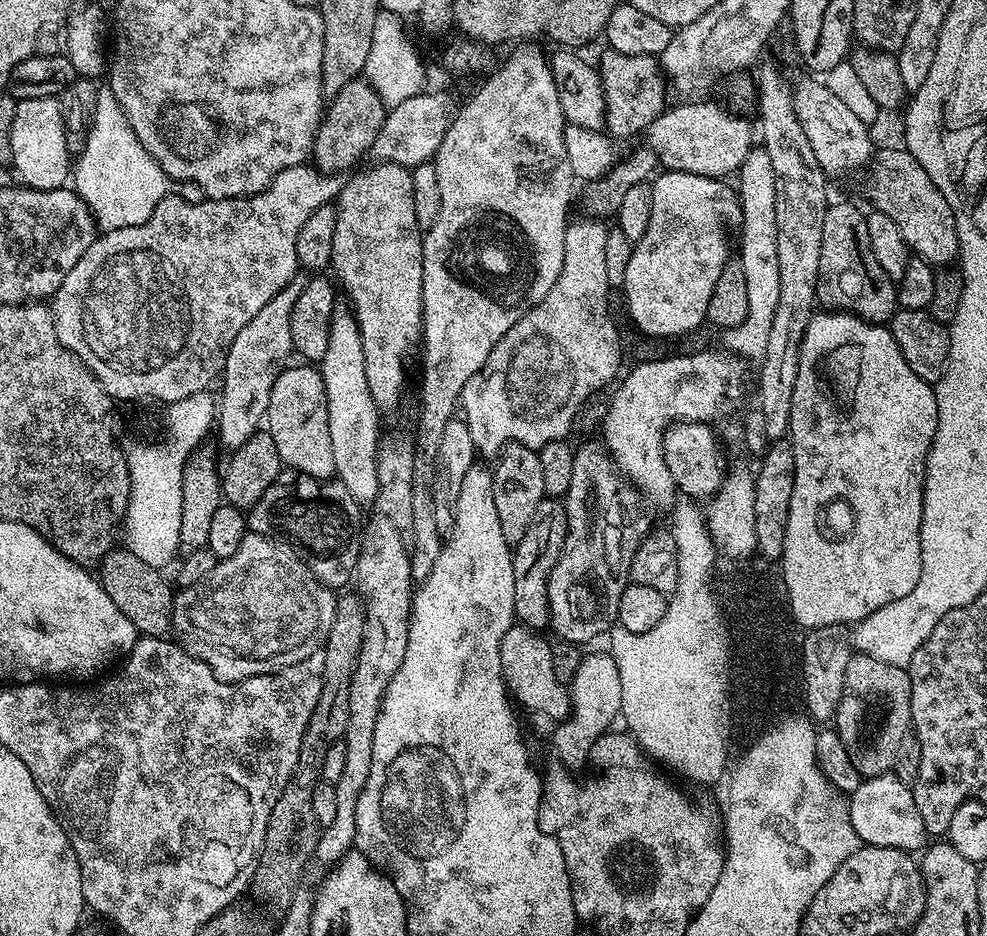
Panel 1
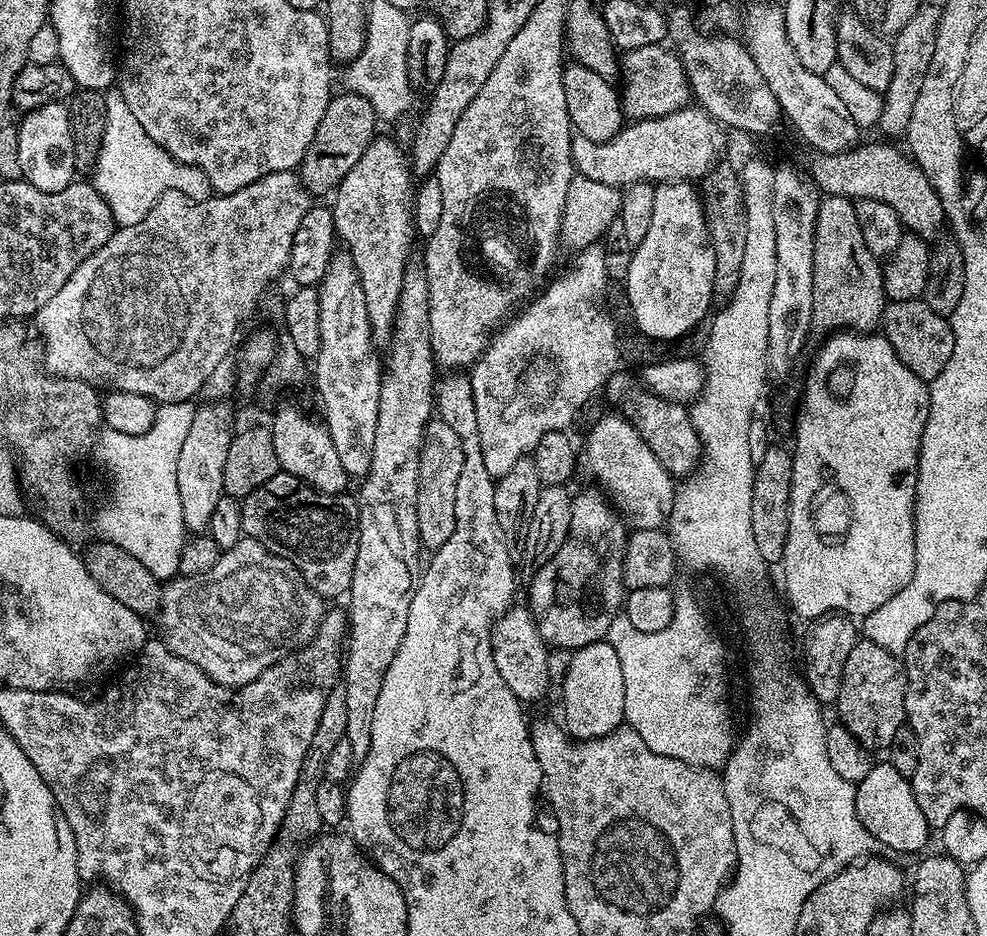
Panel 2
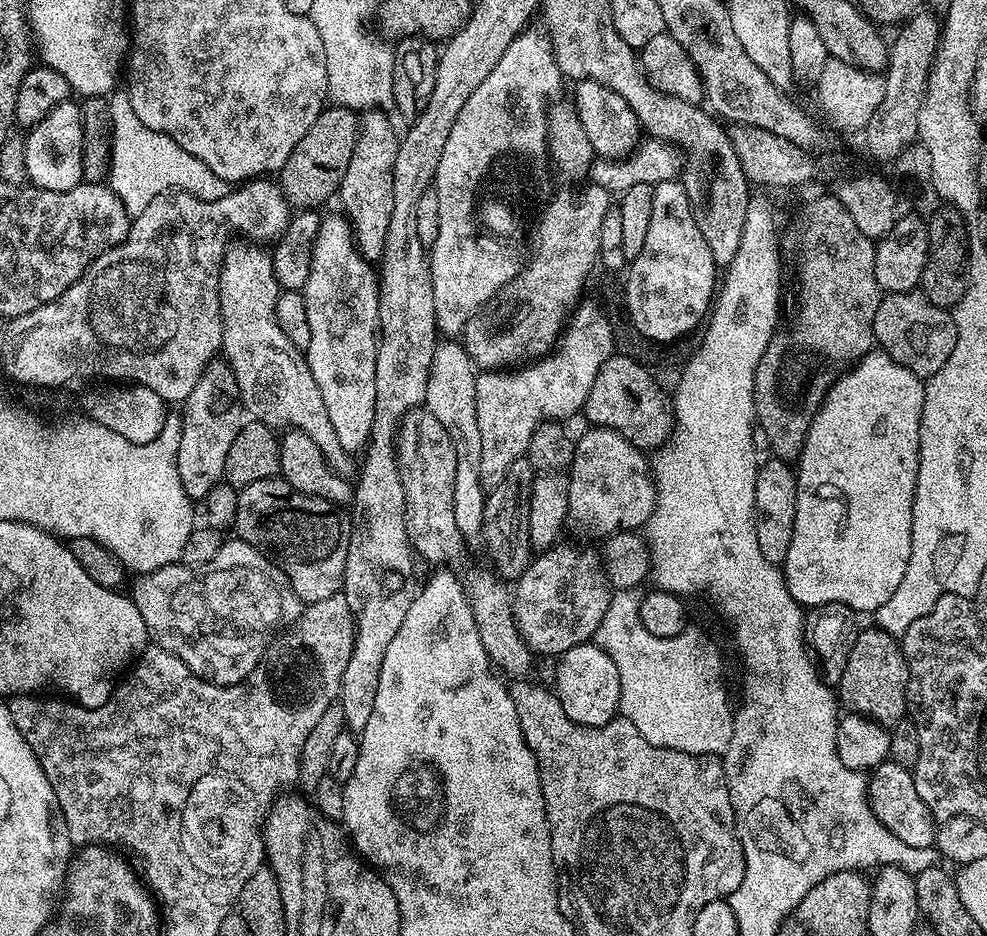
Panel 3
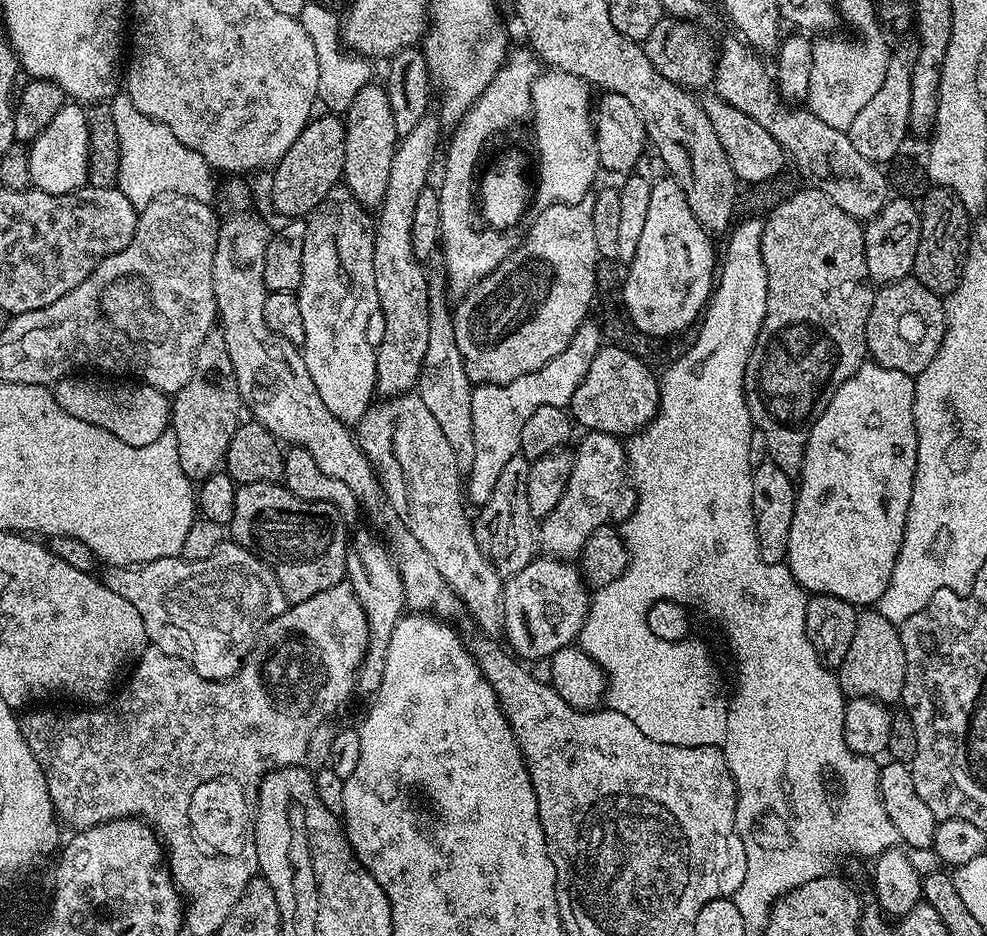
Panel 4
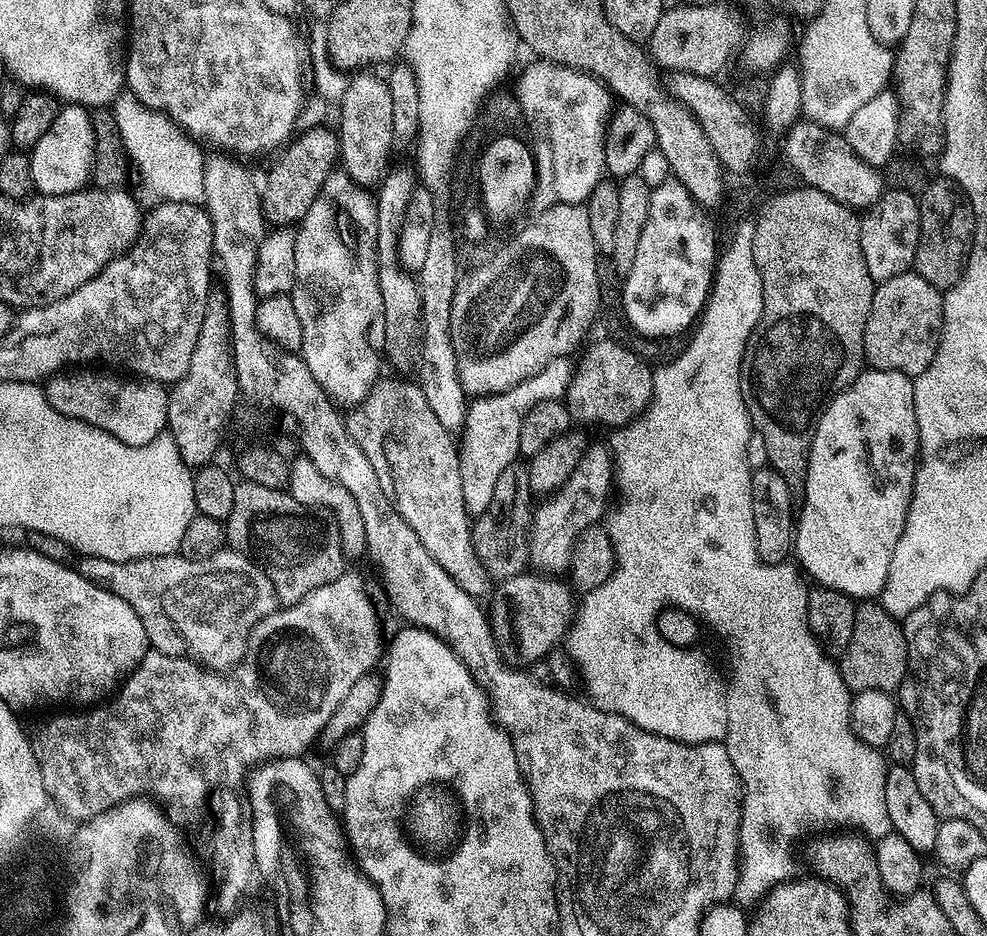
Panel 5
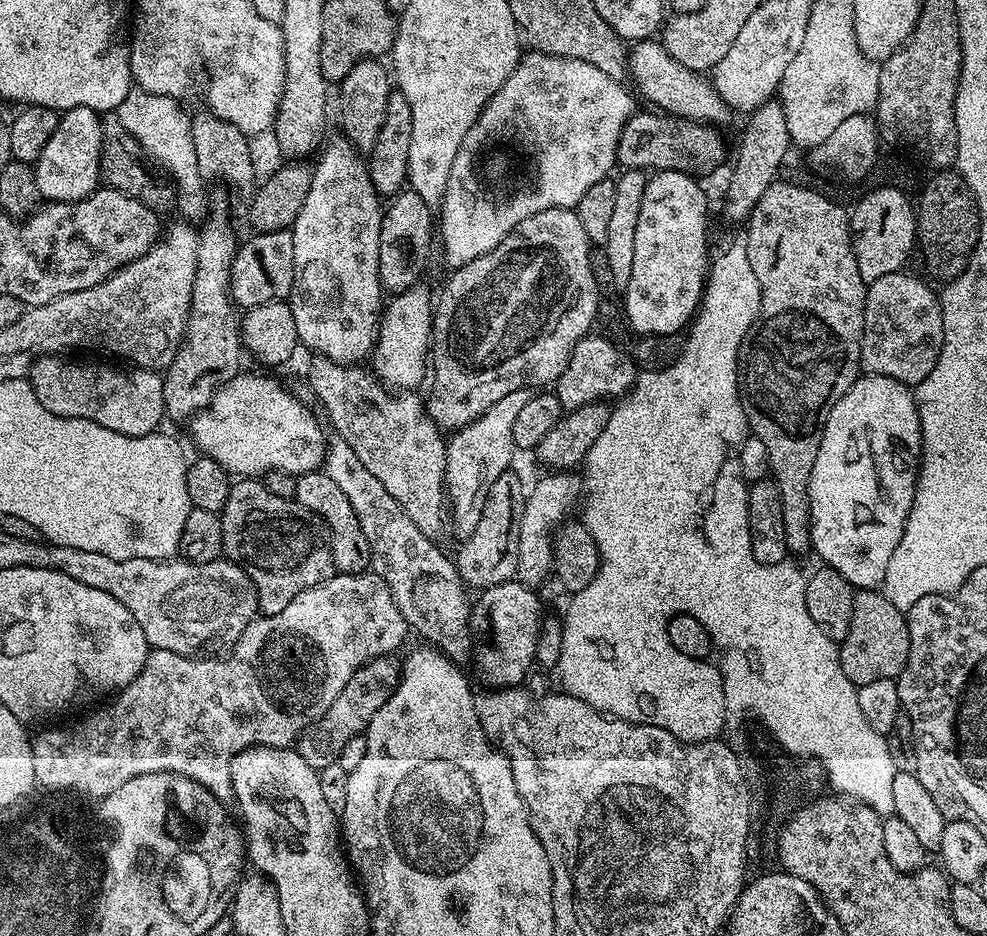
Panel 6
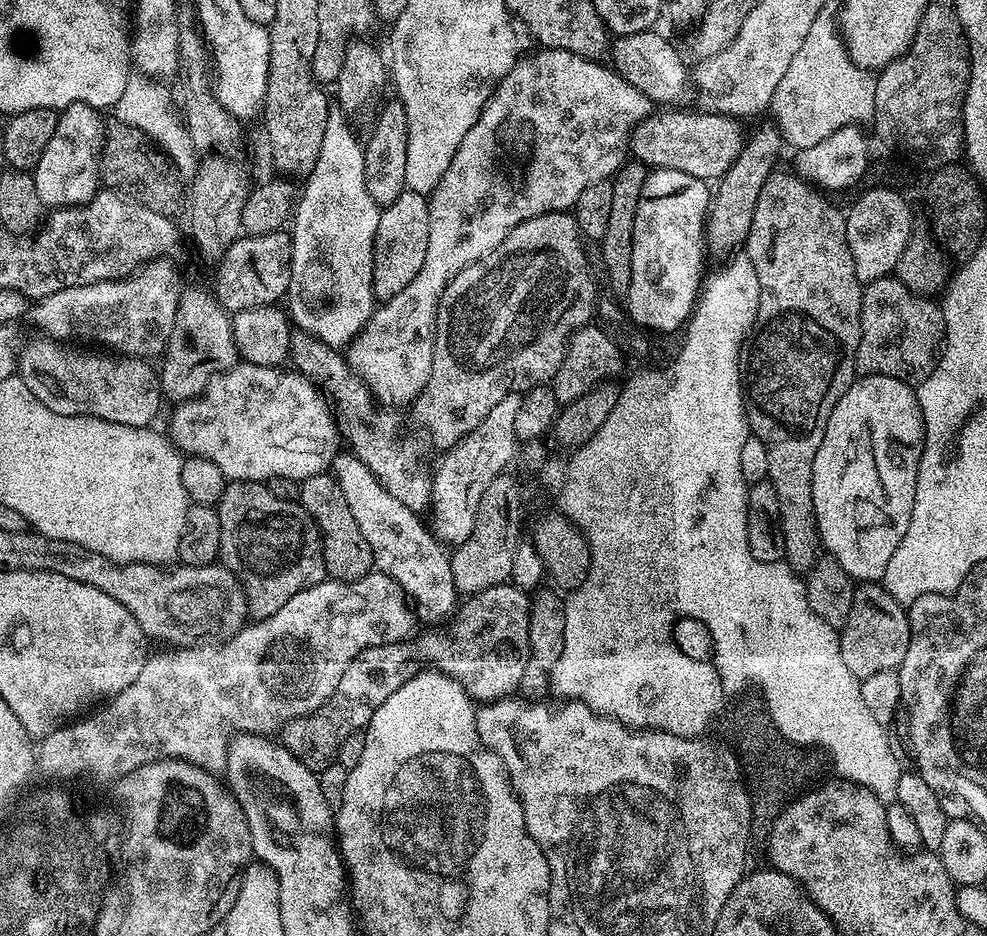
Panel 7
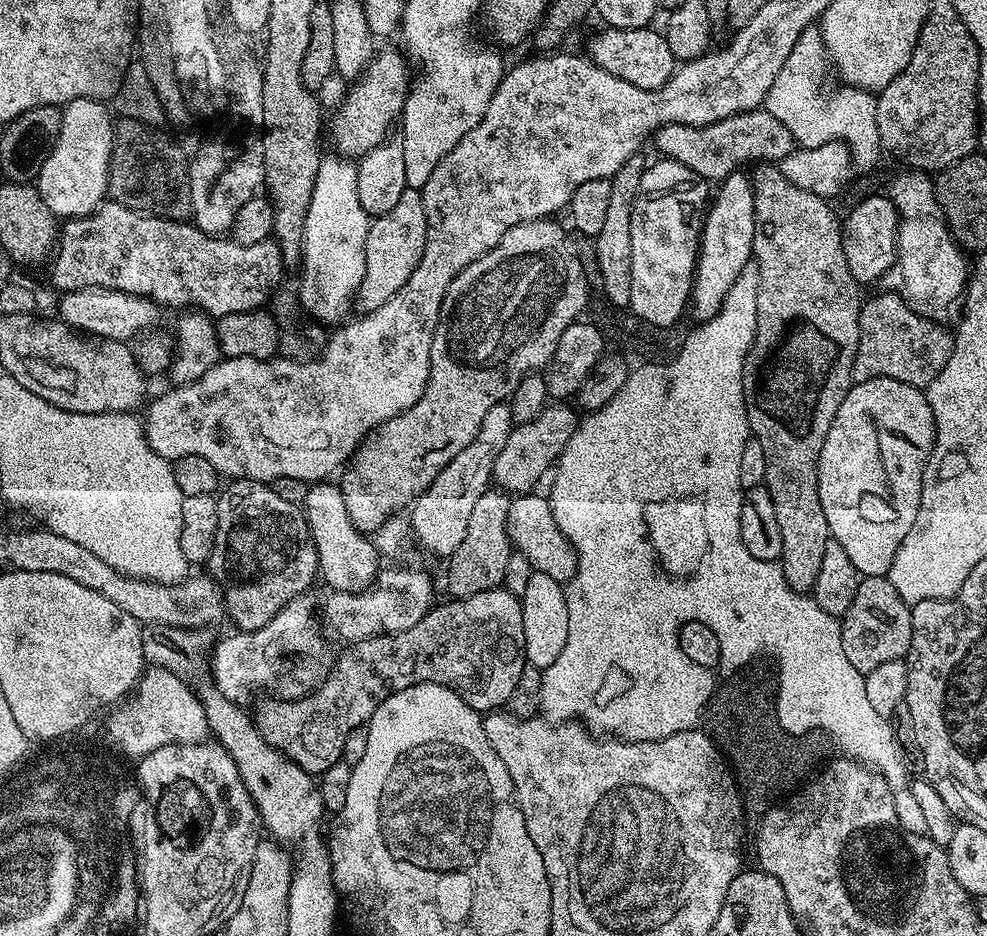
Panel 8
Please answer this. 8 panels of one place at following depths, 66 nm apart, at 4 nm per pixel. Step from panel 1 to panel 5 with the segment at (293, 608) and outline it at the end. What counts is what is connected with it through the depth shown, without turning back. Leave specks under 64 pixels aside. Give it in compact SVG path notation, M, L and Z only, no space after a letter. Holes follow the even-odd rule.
M221 550L210 554L210 558L205 560L187 560L186 557L179 554L170 556L147 556L146 558L138 558L137 560L127 560L126 562L110 562L106 558L94 558L93 556L80 556L75 561L74 567L77 572L82 574L82 578L86 578L90 582L94 582L94 586L106 588L109 592L113 592L118 598L122 598L122 602L126 602L130 606L130 610L134 610L134 614L138 614L138 618L142 618L142 626L146 626L146 634L148 635L148 643L153 649L167 656L182 656L186 660L192 660L195 664L199 664L209 670L231 670L239 664L240 659L244 657L244 650L248 646L248 636L252 633L252 628L262 618L266 618L275 612L278 607L278 601L274 594L272 583L259 566L257 566L249 556L244 556L240 552L231 550Z

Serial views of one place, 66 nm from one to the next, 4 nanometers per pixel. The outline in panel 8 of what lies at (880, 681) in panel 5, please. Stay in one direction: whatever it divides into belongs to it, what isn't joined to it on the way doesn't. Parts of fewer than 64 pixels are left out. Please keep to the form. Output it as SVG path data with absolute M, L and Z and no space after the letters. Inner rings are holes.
M866 576L861 579L854 602L840 620L842 650L846 650L846 662L854 670L867 674L885 662L904 660L910 650L912 637L912 610L887 576Z

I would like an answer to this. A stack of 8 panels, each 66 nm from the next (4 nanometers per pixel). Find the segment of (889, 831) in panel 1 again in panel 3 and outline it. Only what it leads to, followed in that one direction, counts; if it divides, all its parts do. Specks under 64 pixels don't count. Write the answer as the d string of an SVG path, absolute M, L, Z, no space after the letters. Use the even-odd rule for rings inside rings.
M889 758L884 763L873 768L867 777L868 805L872 807L872 813L898 838L898 842L906 842L906 846L914 846L921 850L933 847L936 838L937 821L932 811L918 798L918 786L914 786L912 768L909 765L895 764L895 759Z

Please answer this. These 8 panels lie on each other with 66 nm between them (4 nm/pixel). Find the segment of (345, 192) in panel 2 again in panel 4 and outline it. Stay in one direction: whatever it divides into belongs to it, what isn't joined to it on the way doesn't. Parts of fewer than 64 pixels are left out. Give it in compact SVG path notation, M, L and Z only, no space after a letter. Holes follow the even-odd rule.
M376 82L365 85L358 90L357 96L350 102L343 113L344 129L346 130L346 158L344 159L343 183L357 202L369 210L379 209L386 194L386 184L390 182L390 162L394 162L398 137L394 126L394 114L390 110L387 91Z

